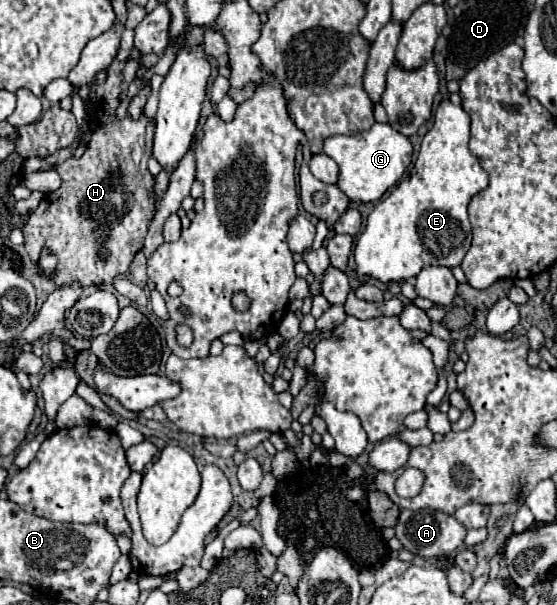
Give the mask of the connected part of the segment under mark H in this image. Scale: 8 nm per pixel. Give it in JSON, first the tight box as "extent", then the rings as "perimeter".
{"extent":[24,58,154,286],"perimeter":[[[116,58],[106,72],[106,80],[102,84],[90,86],[90,94],[84,100],[84,108],[92,122],[92,140],[80,158],[70,158],[62,166],[58,166],[62,186],[56,192],[50,192],[42,198],[40,206],[30,214],[28,224],[24,226],[24,246],[38,270],[42,248],[48,248],[58,258],[54,272],[48,276],[48,280],[52,280],[58,286],[68,284],[72,280],[80,280],[84,286],[112,284],[116,274],[124,272],[134,260],[136,252],[142,248],[148,224],[152,220],[154,176],[146,168],[146,158],[152,152],[154,122],[146,114],[142,114],[142,118],[138,120],[130,116],[122,120],[116,118],[116,108],[120,106],[120,84],[124,66],[126,62]]]}

